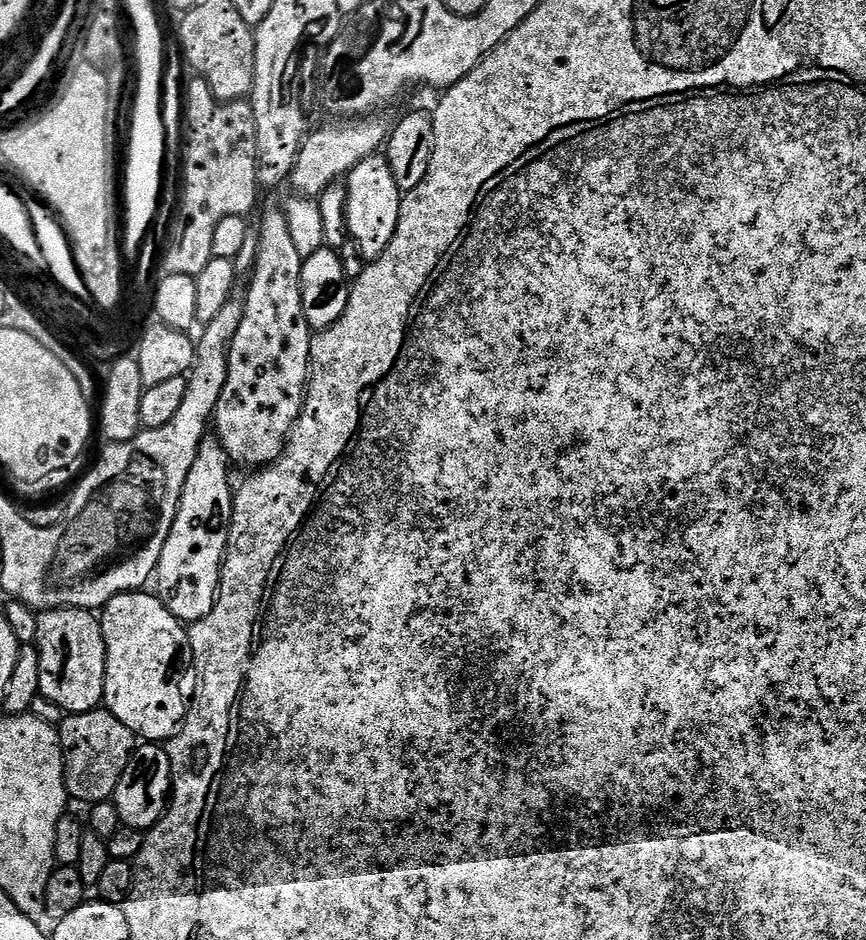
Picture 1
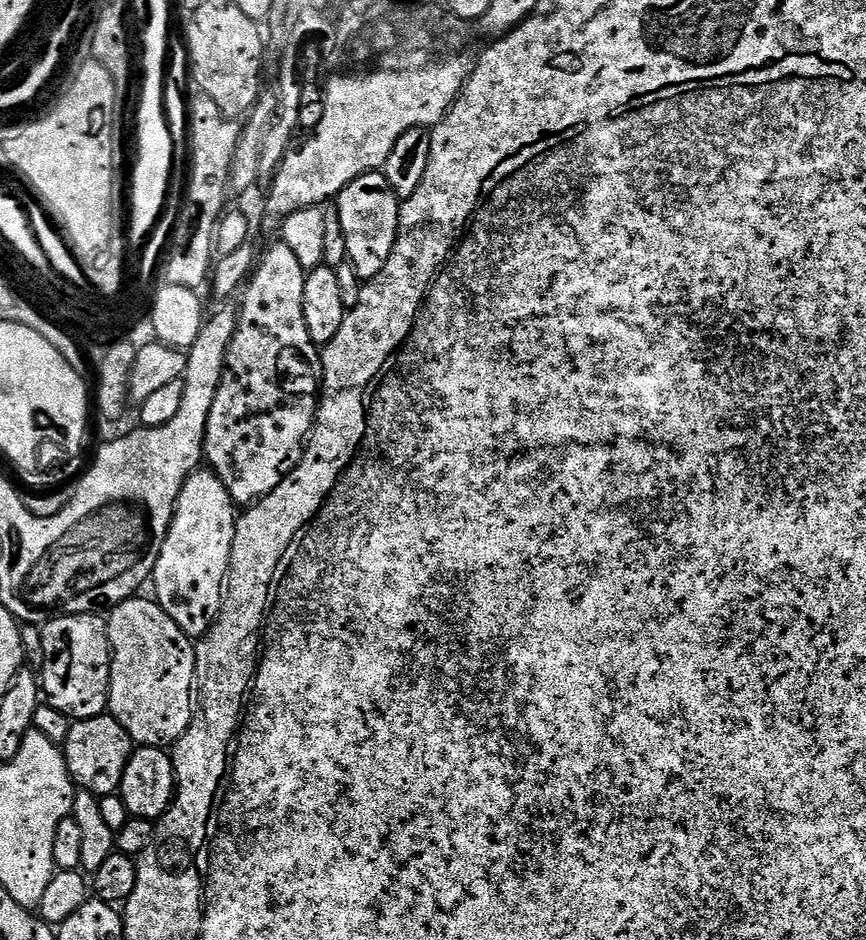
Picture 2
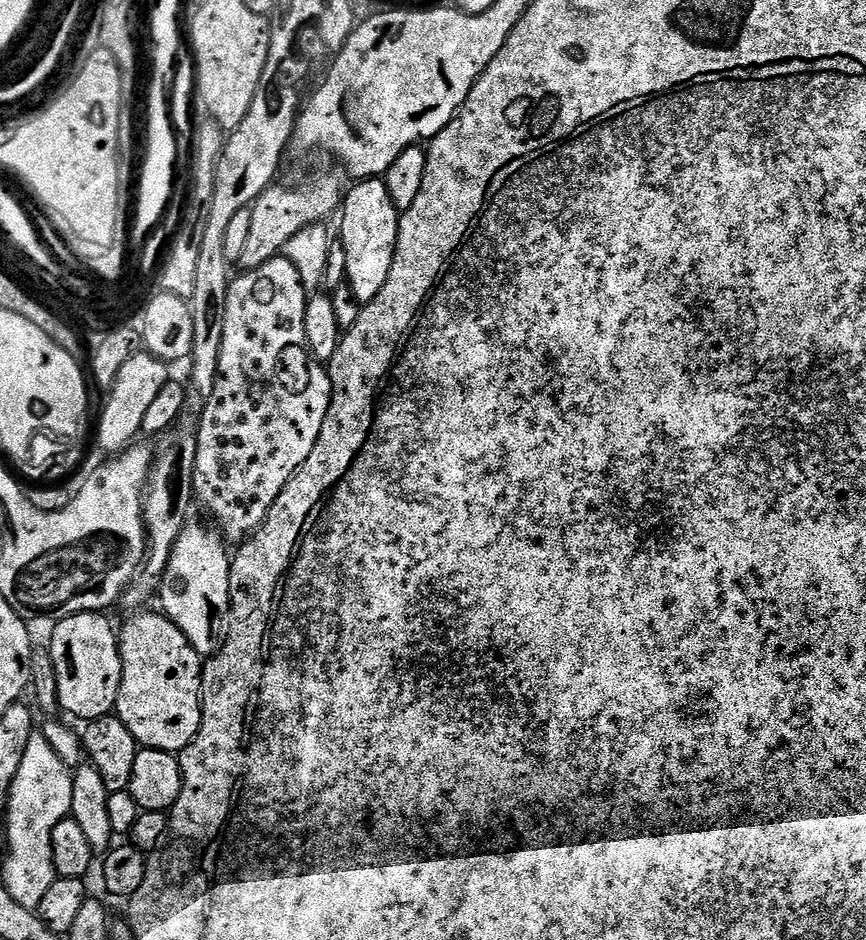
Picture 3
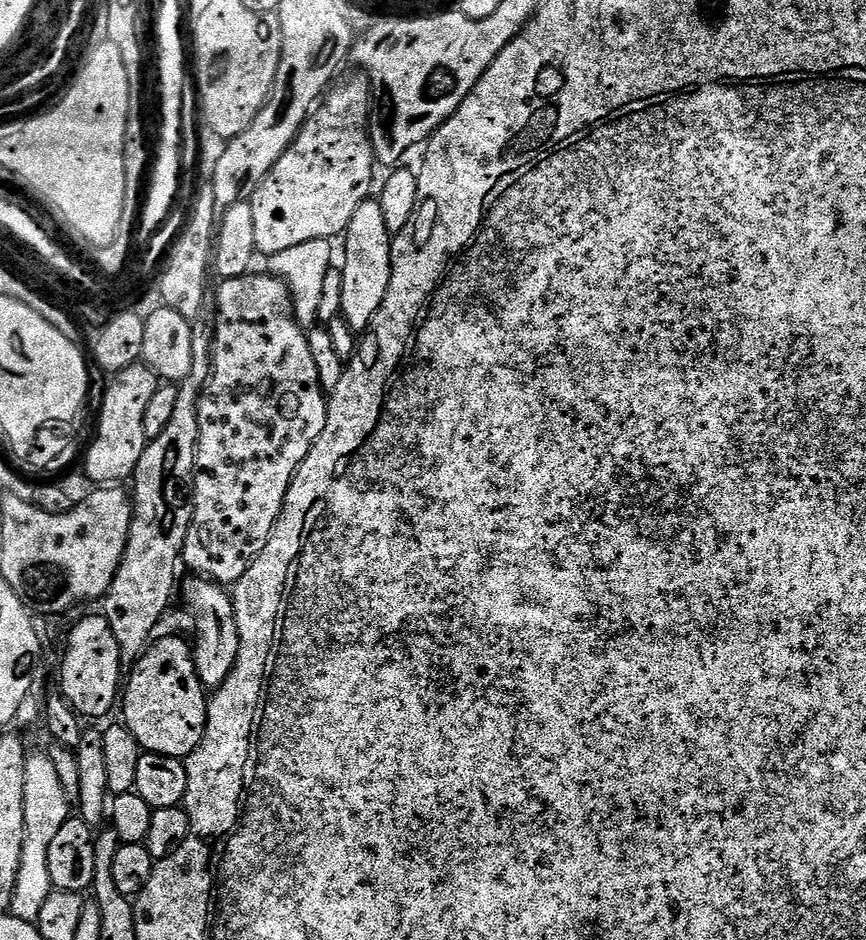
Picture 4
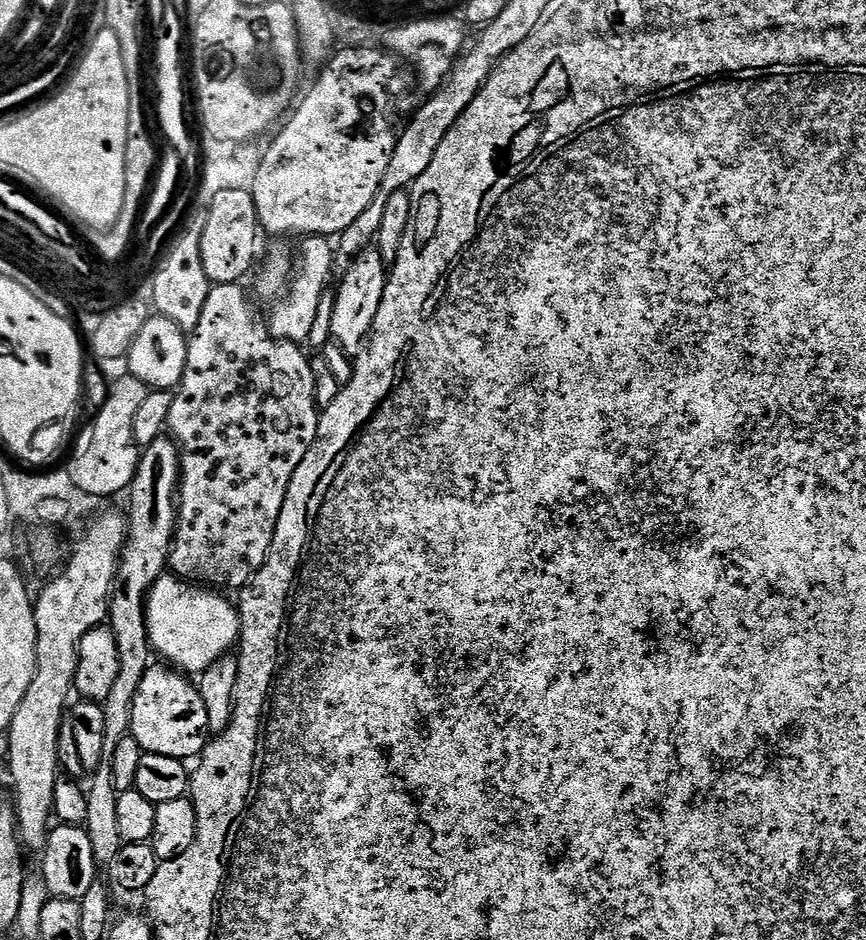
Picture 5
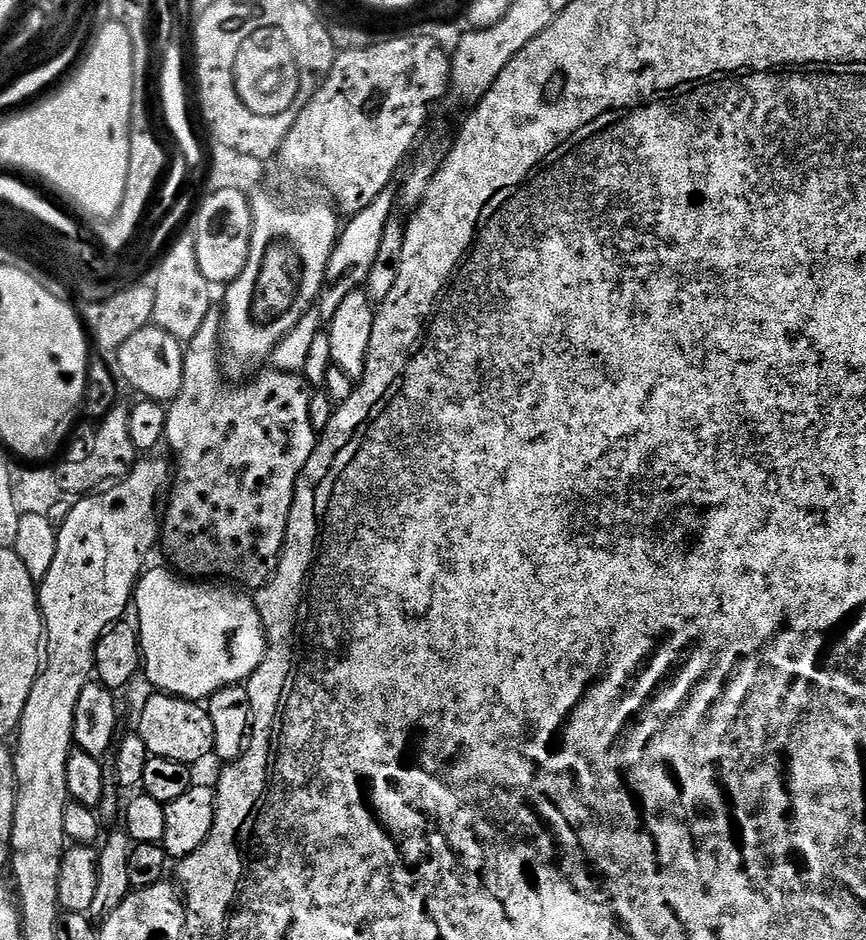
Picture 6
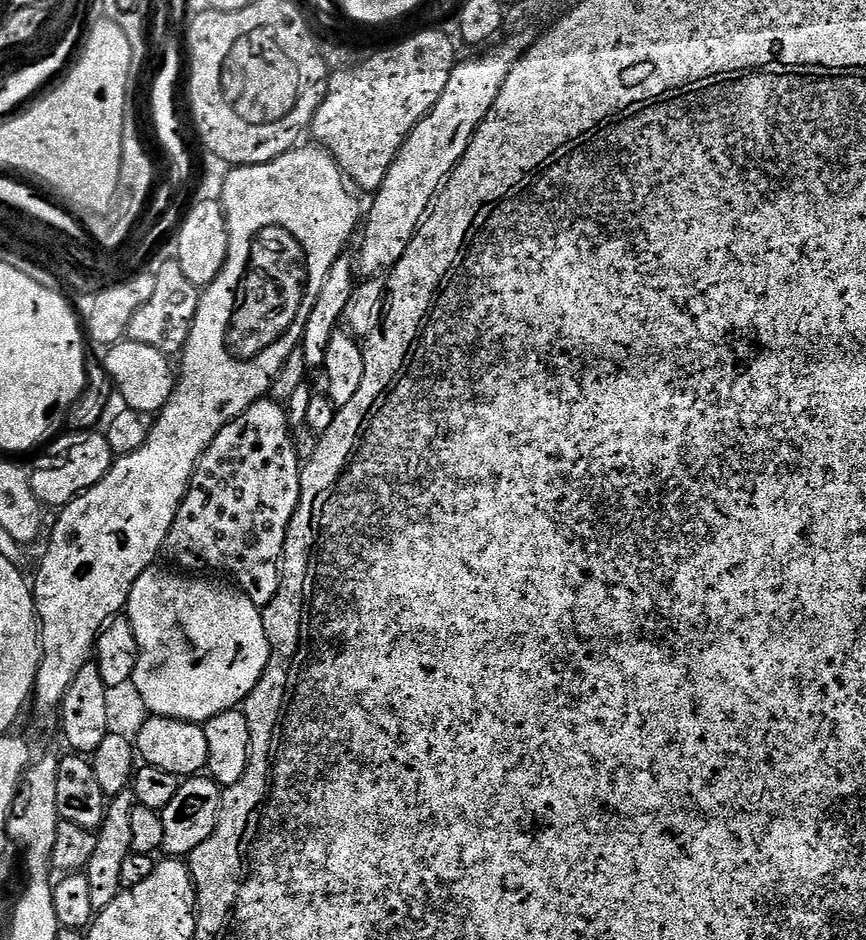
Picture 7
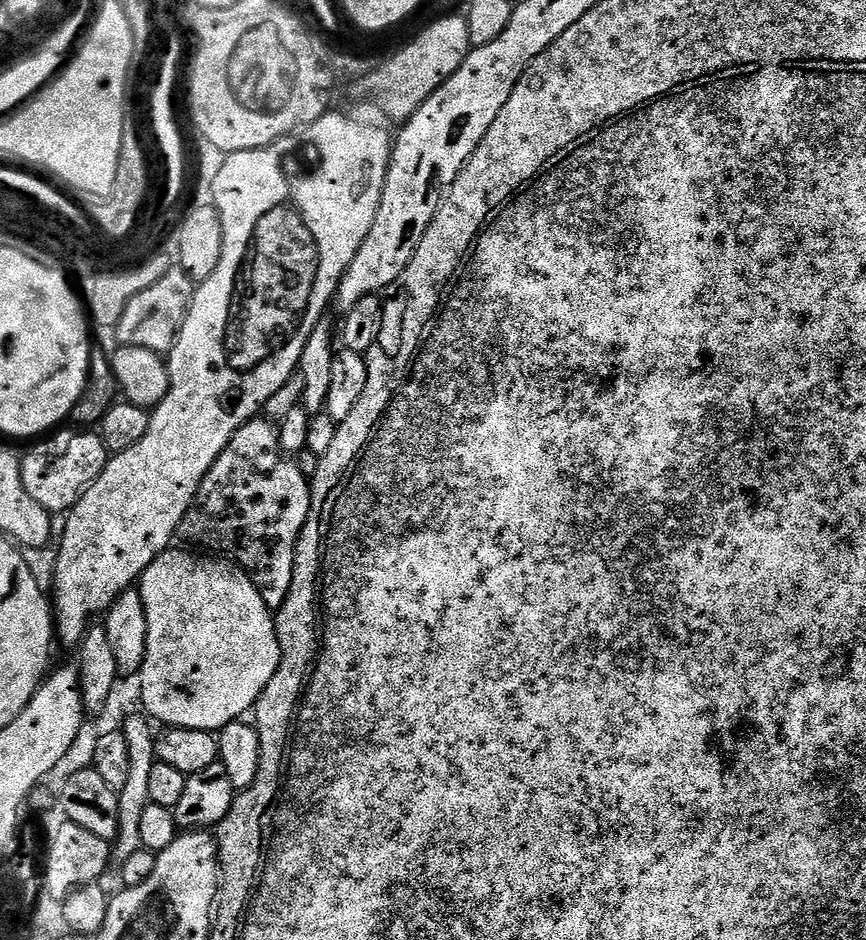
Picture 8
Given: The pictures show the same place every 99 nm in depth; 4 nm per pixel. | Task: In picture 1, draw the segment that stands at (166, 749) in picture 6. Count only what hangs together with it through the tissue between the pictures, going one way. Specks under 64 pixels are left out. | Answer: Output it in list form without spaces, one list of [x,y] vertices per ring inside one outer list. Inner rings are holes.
[[[137,590],[134,592],[123,592],[118,594],[109,604],[105,604],[99,613],[100,629],[102,630],[102,638],[106,642],[106,678],[104,679],[104,702],[103,707],[110,714],[114,714],[114,718],[118,718],[118,722],[122,722],[122,726],[126,726],[132,732],[132,735],[144,742],[167,742],[176,735],[181,724],[184,723],[186,715],[186,696],[184,700],[184,692],[180,689],[180,683],[184,680],[184,671],[189,671],[190,657],[192,655],[192,647],[188,641],[188,628],[178,618],[174,618],[174,614],[170,614],[170,610],[166,610],[166,606],[161,602],[159,595],[153,594],[148,590]]]

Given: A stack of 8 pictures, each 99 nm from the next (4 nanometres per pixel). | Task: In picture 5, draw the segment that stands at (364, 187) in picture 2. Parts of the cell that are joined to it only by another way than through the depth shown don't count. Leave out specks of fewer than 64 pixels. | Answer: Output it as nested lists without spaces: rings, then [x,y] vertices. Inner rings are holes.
[[[369,246],[359,252],[352,263],[343,269],[344,277],[340,280],[340,288],[335,289],[333,326],[331,339],[351,358],[359,357],[368,339],[368,333],[374,326],[374,318],[378,318],[378,306],[382,306],[384,287],[388,285],[389,269],[375,247]]]

